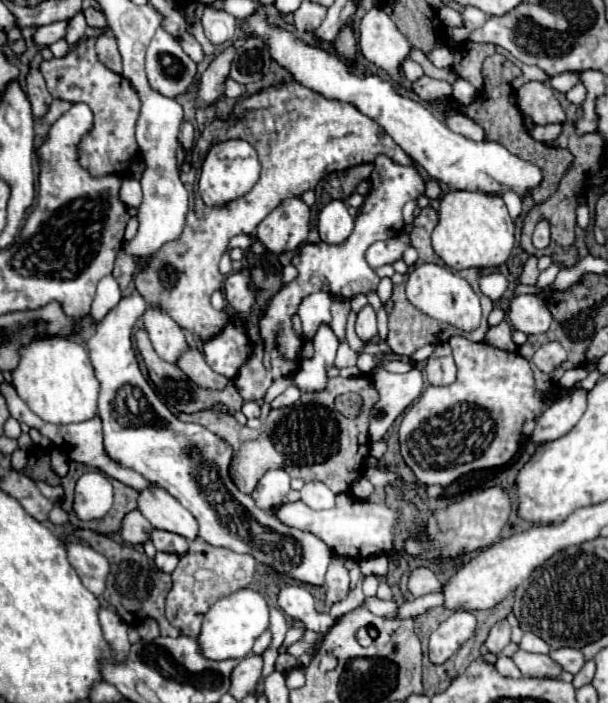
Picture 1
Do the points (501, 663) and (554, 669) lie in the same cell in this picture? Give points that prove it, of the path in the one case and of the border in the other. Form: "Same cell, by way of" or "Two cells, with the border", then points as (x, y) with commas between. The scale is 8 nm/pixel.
Two cells, with the border (512, 658), (512, 660), (516, 663), (516, 666), (518, 666), (518, 668), (522, 671), (523, 675)

